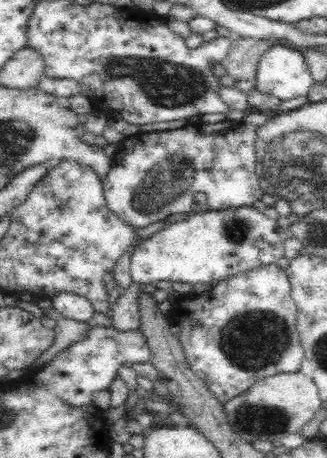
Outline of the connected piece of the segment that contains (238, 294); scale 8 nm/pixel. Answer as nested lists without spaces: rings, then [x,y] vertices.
[[[270,264],[224,278],[213,284],[209,291],[183,295],[173,303],[170,317],[182,329],[178,339],[184,348],[188,366],[198,379],[206,383],[216,399],[224,404],[246,391],[258,379],[299,370],[304,350],[297,330],[297,310],[288,276],[276,264]]]

